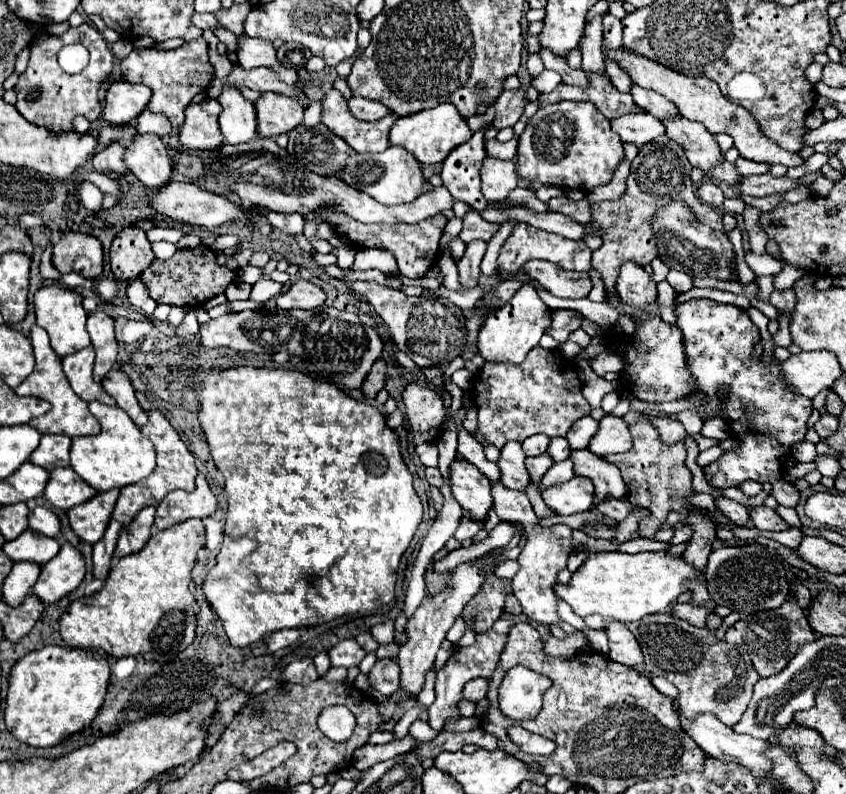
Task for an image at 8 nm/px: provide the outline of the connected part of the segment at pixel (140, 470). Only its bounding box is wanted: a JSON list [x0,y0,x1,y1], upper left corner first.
[70,401,156,491]

